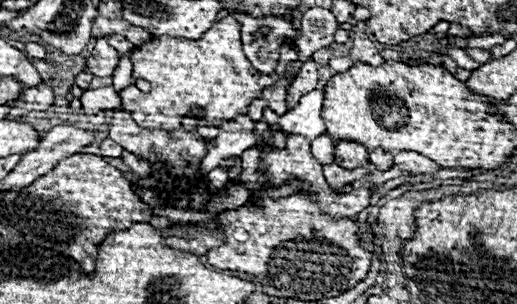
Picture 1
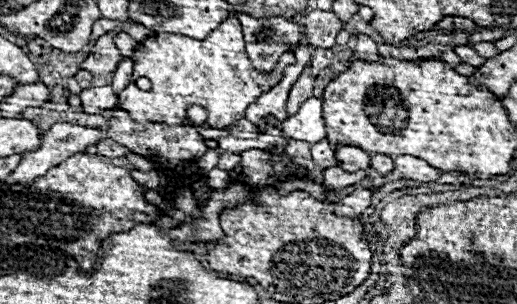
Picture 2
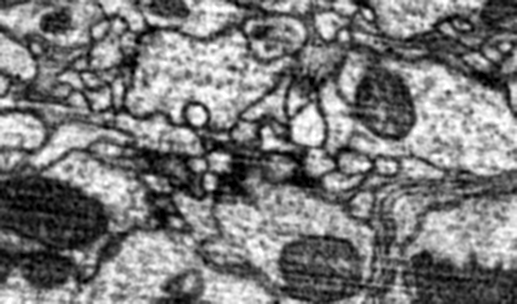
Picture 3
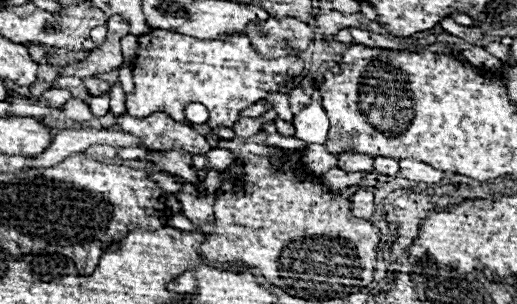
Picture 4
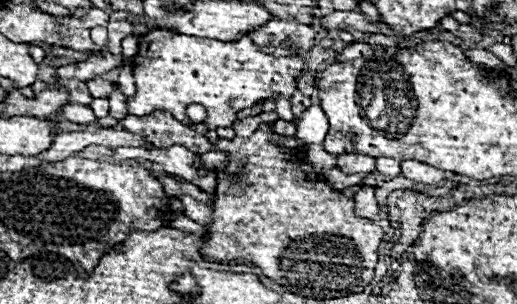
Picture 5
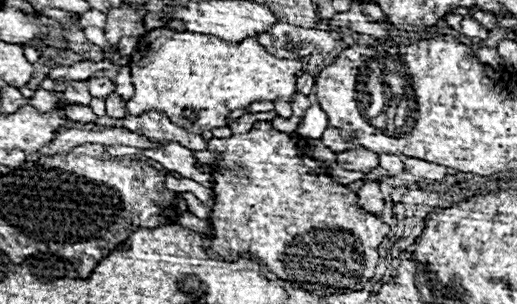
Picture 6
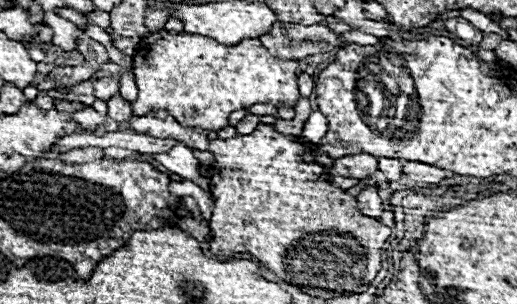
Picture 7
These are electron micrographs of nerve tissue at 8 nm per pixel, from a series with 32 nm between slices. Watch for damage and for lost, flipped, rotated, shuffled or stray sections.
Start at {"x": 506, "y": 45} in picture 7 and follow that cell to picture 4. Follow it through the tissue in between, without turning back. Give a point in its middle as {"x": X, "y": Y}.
{"x": 498, "y": 50}

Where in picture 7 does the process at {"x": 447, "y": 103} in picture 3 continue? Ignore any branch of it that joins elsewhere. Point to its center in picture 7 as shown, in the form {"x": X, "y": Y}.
{"x": 432, "y": 102}

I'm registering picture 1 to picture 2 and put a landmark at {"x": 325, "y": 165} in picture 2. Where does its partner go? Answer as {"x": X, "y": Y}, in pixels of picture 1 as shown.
{"x": 324, "y": 163}

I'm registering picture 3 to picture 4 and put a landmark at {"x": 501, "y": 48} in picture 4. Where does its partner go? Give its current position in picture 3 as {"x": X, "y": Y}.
{"x": 500, "y": 53}

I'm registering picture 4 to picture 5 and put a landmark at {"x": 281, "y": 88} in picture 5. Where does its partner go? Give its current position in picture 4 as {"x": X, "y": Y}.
{"x": 281, "y": 88}

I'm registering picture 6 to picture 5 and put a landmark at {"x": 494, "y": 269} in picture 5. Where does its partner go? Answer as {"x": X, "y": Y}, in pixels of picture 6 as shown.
{"x": 492, "y": 271}

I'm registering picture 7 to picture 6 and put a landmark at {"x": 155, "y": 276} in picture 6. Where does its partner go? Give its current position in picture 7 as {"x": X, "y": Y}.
{"x": 151, "y": 276}

